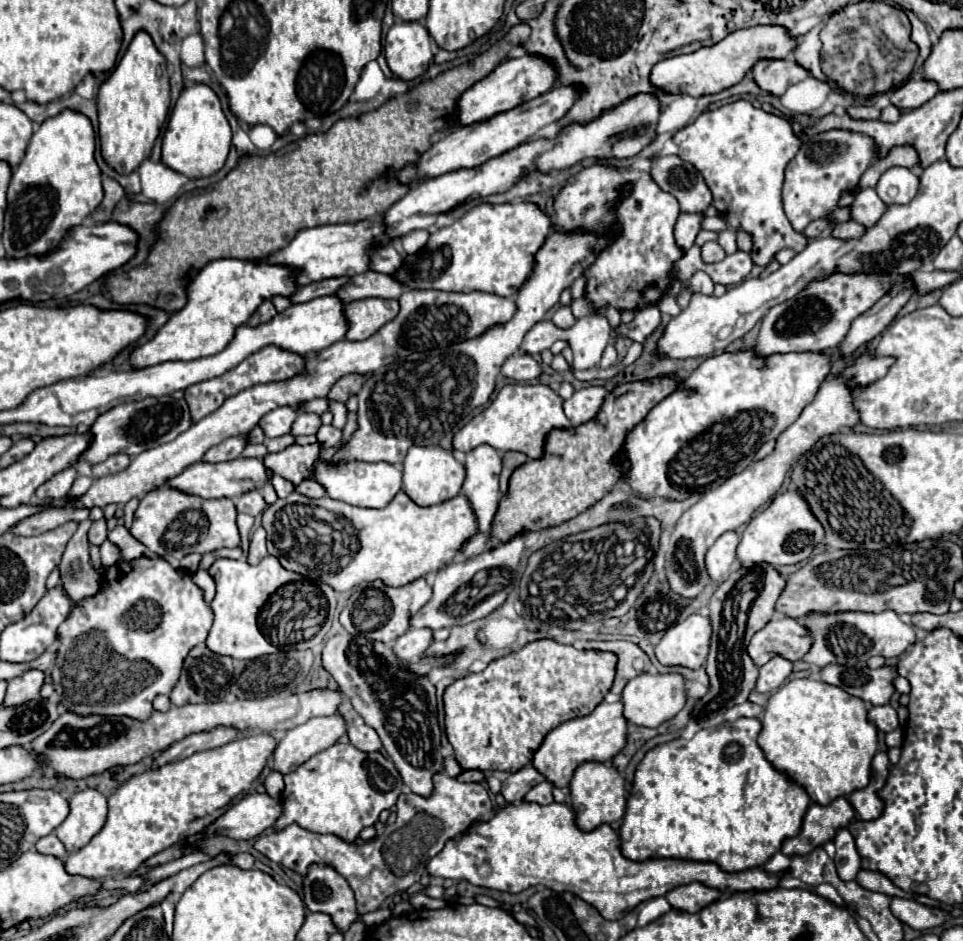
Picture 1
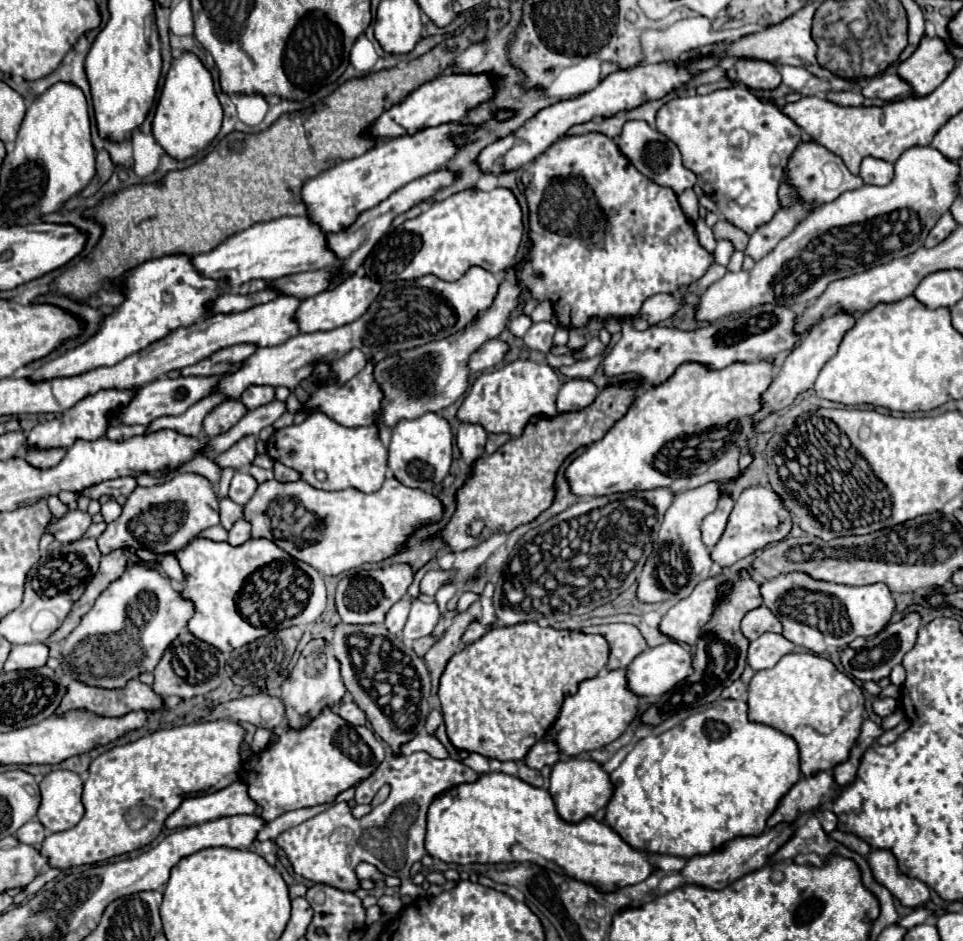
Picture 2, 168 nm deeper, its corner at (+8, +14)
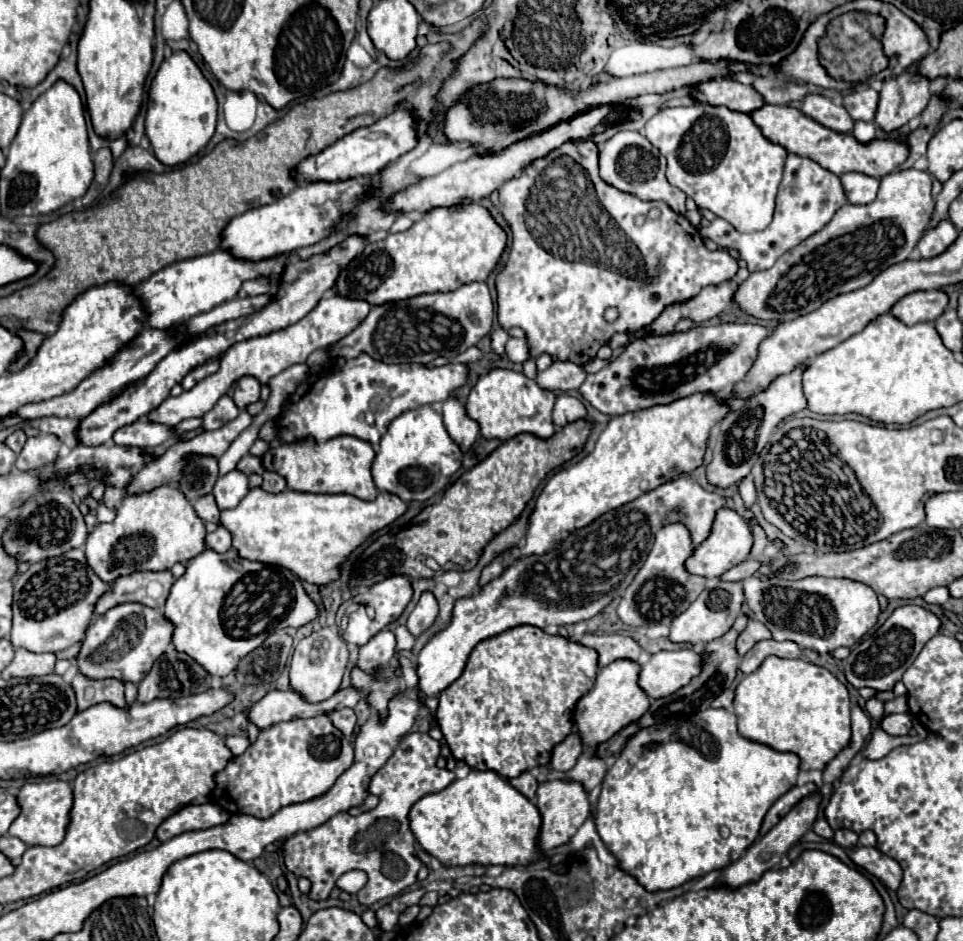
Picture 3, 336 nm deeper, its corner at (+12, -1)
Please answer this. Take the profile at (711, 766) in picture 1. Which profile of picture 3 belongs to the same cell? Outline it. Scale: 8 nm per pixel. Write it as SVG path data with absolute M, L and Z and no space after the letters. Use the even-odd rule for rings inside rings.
M709 707L707 711L699 711L687 719L661 723L655 727L645 727L645 729L639 729L635 735L631 735L631 739L625 743L625 747L623 747L621 755L617 757L617 761L613 763L613 767L607 769L607 775L601 783L601 795L599 795L597 813L595 813L595 827L597 827L601 841L609 849L609 853L617 859L619 869L625 871L627 875L635 877L641 887L645 887L647 891L673 889L673 887L679 887L695 877L709 873L709 871L723 869L723 867L735 863L743 855L743 851L757 839L763 815L767 813L767 807L771 807L771 803L775 803L775 799L779 799L779 795L787 793L795 785L797 773L799 773L799 757L795 753L781 753L781 751L775 751L767 745L753 743L753 741L741 737L737 733L737 717L733 711ZM721 827L729 829L727 837L721 835Z

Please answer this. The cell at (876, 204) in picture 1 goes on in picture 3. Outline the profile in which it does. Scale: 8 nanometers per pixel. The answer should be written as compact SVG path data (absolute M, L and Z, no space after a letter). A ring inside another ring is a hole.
M789 153L787 161L785 161L783 181L781 181L777 197L775 197L773 221L763 231L739 233L727 221L717 217L707 227L699 227L699 233L701 233L701 237L707 237L707 239L711 237L719 247L735 249L739 253L739 257L745 259L747 269L751 273L763 271L763 269L769 269L785 251L789 251L791 247L799 245L803 239L807 239L813 233L817 233L819 229L823 229L831 221L835 211L839 207L843 207L845 203L847 203L847 197L845 197L843 185L837 175L823 169L819 163L815 163L811 159Z

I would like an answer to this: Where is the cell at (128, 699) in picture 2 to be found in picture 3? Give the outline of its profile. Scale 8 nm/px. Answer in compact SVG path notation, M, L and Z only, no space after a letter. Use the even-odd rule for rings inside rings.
M77 671L71 685L77 695L79 711L103 701L109 701L117 707L127 707L123 697L123 683L117 679L87 679L87 675L79 675Z

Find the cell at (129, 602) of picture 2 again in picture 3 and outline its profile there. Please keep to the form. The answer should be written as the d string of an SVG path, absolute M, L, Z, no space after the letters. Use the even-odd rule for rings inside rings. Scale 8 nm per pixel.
M125 603L109 609L105 615L95 619L83 639L83 649L77 655L77 667L91 679L115 677L123 683L139 683L151 665L165 653L171 643L173 625L163 617L161 611L143 607L139 603Z

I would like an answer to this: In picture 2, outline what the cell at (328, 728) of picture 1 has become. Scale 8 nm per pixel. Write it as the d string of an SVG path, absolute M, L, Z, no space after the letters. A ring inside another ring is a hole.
M311 640L305 646L293 672L289 674L289 678L281 686L281 700L283 700L283 706L287 708L287 712L285 712L287 728L303 728L303 724L307 724L305 718L309 714L319 716L319 712L323 708L339 706L345 692L347 692L347 688L343 686L343 680L339 676L337 658L329 650L329 646L323 644L323 640Z

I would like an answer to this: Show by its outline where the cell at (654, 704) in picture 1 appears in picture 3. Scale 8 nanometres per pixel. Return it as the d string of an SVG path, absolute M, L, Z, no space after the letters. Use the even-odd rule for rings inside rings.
M691 647L677 651L659 651L651 655L649 663L643 665L639 685L653 699L667 697L697 677L701 673L701 665L701 653L693 651Z

